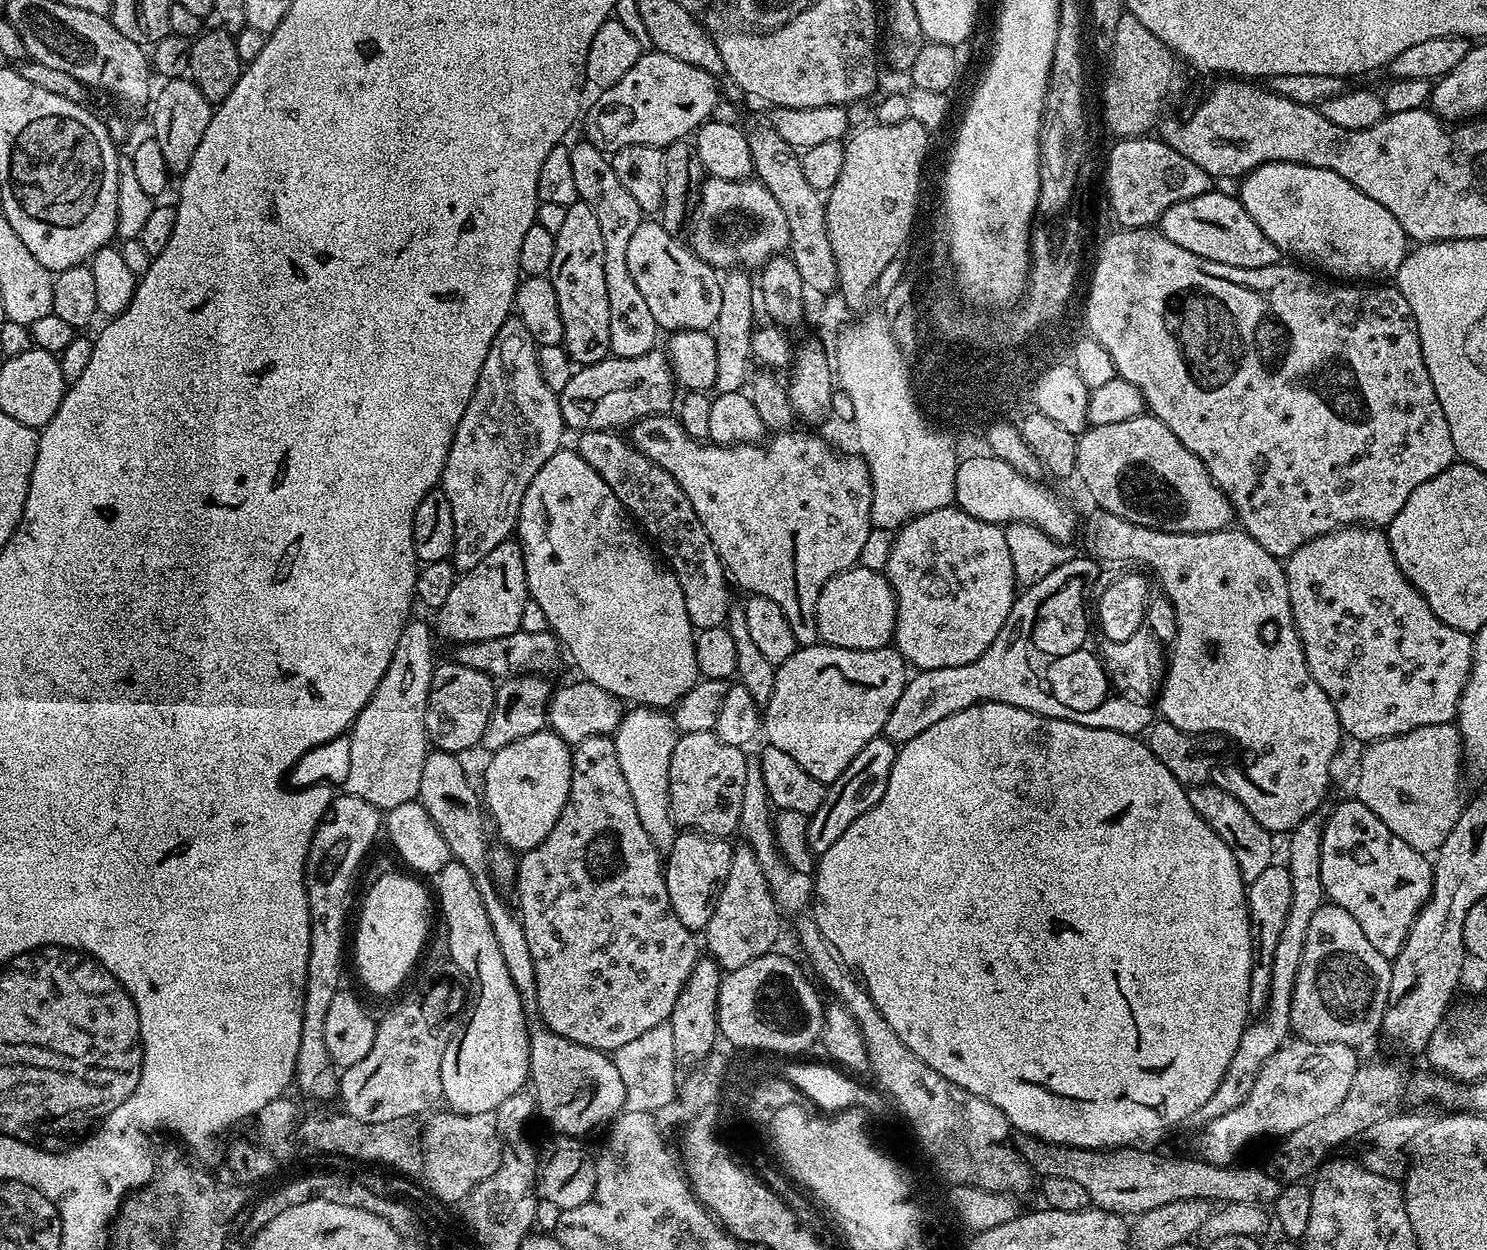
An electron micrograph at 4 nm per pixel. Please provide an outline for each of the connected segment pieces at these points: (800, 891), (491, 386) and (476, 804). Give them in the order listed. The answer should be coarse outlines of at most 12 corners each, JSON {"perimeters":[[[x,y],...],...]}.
{"perimeters":[[[759,755],[748,756],[739,835],[781,913],[809,911],[812,876],[780,857]],[[519,318],[498,330],[439,491],[450,559],[474,570],[515,533],[561,451],[557,393]],[[429,751],[418,803],[474,878],[506,970],[537,1011],[519,915],[489,876],[482,796],[455,752]]]}

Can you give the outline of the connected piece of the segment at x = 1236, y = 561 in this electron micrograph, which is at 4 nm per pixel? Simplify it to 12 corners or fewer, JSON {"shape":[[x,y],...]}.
{"shape":[[1096,508],[1176,612],[1159,715],[1268,768],[1217,771],[1273,834],[1332,780],[1342,729],[1284,564],[1236,526]]}

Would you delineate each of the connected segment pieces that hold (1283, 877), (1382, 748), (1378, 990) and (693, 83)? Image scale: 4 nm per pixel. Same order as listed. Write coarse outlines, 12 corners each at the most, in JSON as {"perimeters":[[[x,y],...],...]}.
{"perimeters":[[[1273,862],[1249,883],[1248,1006],[1268,1005],[1278,934],[1290,914],[1290,874]],[[1452,724],[1371,741],[1355,795],[1435,853],[1462,807]],[[1342,906],[1310,918],[1290,1006],[1306,1042],[1380,1032],[1392,965]],[[655,50],[582,116],[611,154],[691,137],[716,76]]]}

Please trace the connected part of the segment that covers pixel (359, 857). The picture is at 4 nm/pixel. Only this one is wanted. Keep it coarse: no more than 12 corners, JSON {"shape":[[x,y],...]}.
{"shape":[[340,794],[304,863],[310,962],[294,1088],[338,1096],[326,1010],[382,812]]}

